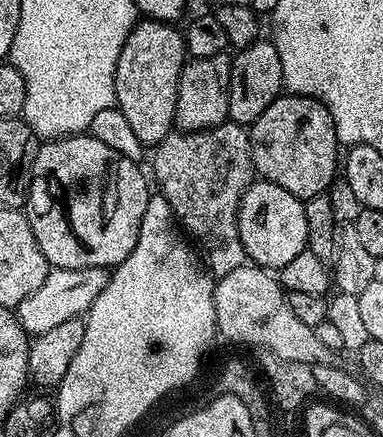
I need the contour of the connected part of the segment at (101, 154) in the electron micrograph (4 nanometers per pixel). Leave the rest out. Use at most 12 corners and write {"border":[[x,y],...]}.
{"border":[[90,133],[30,159],[49,268],[116,268],[150,188]]}

